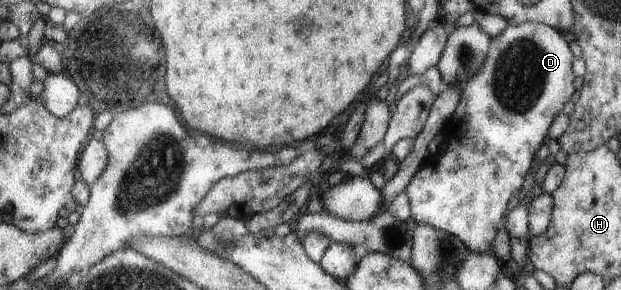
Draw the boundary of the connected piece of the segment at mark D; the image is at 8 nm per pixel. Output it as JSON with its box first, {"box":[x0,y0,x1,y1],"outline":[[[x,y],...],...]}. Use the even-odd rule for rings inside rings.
{"box":[403,22,575,253],"outline":[[[523,22],[519,25],[507,25],[507,27],[495,37],[490,37],[490,43],[488,43],[488,49],[486,49],[486,55],[484,55],[482,65],[480,65],[470,77],[462,80],[458,105],[456,105],[456,109],[452,111],[452,119],[458,119],[458,123],[460,123],[460,135],[448,143],[448,149],[444,150],[444,153],[440,155],[440,159],[438,159],[434,165],[430,165],[430,167],[424,165],[424,167],[420,167],[420,169],[412,175],[410,183],[408,183],[403,190],[404,193],[406,193],[406,197],[408,197],[410,221],[412,224],[416,222],[424,223],[424,225],[430,225],[430,227],[434,227],[435,229],[446,231],[446,233],[458,237],[458,240],[462,241],[469,251],[480,251],[480,253],[492,251],[491,244],[500,226],[500,219],[502,219],[502,215],[504,215],[504,211],[506,211],[507,203],[510,201],[513,193],[520,189],[524,177],[529,173],[536,152],[542,145],[542,142],[548,139],[547,131],[552,120],[561,112],[563,105],[575,97],[575,89],[572,85],[574,81],[571,69],[572,58],[573,55],[570,49],[568,49],[566,39],[564,39],[556,29],[552,29],[546,25],[540,25],[540,23]]]}

